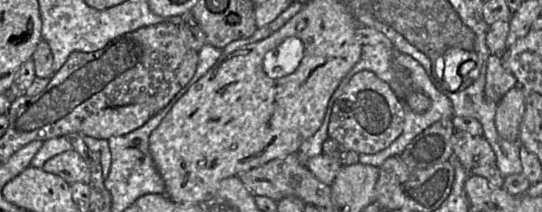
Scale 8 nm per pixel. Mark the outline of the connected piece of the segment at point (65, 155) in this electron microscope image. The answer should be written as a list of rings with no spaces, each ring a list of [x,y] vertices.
[[[74,149],[62,152],[50,158],[41,168],[46,172],[60,176],[69,184],[88,184],[91,178],[89,164],[81,154]]]

